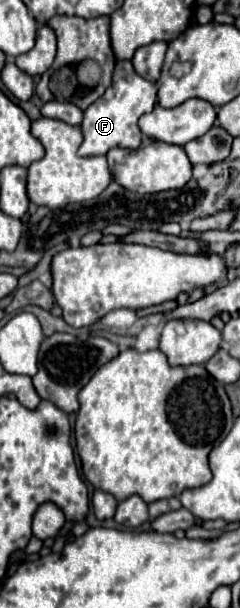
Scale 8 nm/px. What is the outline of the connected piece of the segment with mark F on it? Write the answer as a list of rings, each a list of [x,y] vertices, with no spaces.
[[[116,61],[112,85],[106,89],[106,93],[96,99],[86,111],[84,119],[80,123],[84,141],[78,149],[82,157],[88,155],[106,155],[114,147],[124,149],[138,149],[142,141],[142,133],[138,129],[138,119],[144,113],[150,113],[156,105],[156,85],[144,77],[140,77],[130,61]]]

